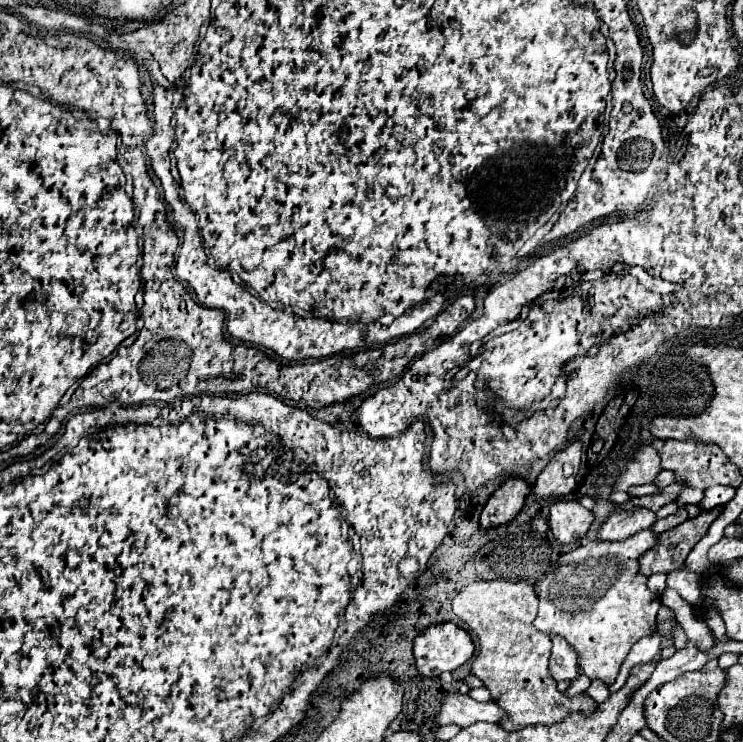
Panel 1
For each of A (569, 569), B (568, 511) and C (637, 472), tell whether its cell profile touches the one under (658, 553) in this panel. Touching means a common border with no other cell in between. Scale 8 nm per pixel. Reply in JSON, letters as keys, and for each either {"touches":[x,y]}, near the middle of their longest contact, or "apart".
{"A":{"touches":[645,553]},"B":"apart","C":"apart"}

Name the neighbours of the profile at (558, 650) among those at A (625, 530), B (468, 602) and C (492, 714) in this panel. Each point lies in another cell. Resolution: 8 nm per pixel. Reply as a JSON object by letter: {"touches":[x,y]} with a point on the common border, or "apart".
{"A":"apart","B":{"touches":[549,660]},"C":"apart"}

